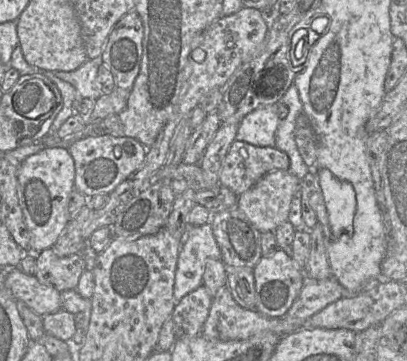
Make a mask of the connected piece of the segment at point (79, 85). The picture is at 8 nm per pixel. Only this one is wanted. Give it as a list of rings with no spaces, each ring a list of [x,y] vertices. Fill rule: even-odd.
[[[101,58],[88,59],[74,71],[53,71],[53,73],[59,79],[71,84],[80,97],[97,100],[103,94],[97,82],[98,69],[101,64],[103,64]]]

